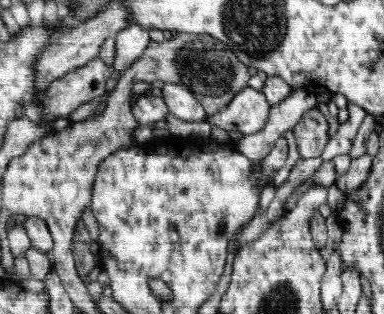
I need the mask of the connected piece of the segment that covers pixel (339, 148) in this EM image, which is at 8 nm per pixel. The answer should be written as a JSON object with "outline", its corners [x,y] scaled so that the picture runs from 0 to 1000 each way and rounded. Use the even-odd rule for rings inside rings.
{"outline":[[[914,322],[906,325],[904,357],[909,373],[898,389],[883,395],[875,427],[846,462],[833,497],[841,513],[862,510],[872,497],[883,497],[883,490],[909,490],[914,484],[924,433],[930,433],[935,404],[958,357]]]}

